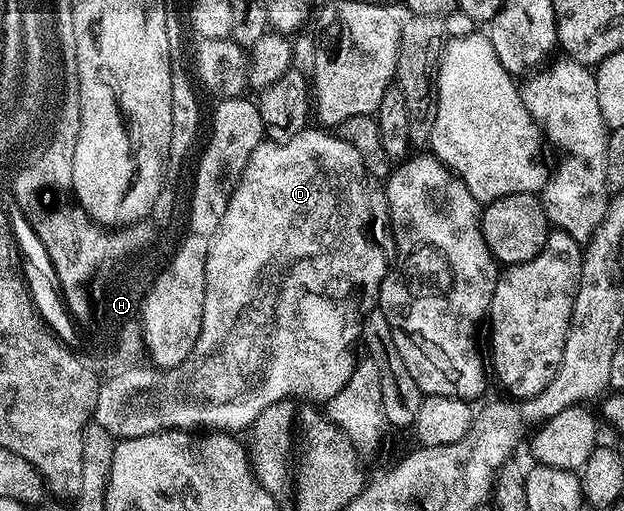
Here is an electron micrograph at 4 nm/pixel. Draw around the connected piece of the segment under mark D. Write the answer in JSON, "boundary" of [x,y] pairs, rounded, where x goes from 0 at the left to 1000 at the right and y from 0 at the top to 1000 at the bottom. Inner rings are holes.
{"boundary":[[[511,249],[486,252],[462,276],[423,274],[399,311],[380,366],[370,376],[364,405],[354,417],[354,431],[337,474],[330,505],[330,581],[325,622],[321,659],[309,679],[309,705],[298,722],[293,722],[293,730],[274,730],[268,746],[258,746],[255,738],[242,738],[242,746],[218,746],[218,740],[204,740],[199,734],[167,744],[159,755],[149,810],[151,830],[168,836],[168,843],[188,836],[188,840],[236,840],[242,847],[255,847],[258,816],[284,816],[284,793],[290,793],[290,785],[306,785],[306,843],[317,841],[324,832],[327,832],[324,838],[332,843],[378,843],[377,840],[396,843],[404,838],[413,814],[428,796],[446,785],[494,777],[498,785],[529,787],[530,779],[540,773],[540,765],[546,765],[546,757],[559,750],[559,734],[566,734],[572,697],[569,699],[567,687],[563,685],[563,673],[577,665],[582,630],[609,587],[623,528],[620,509],[625,513],[633,493],[635,476],[623,438],[615,364],[596,348],[585,319],[579,319],[579,303],[572,303],[572,295],[566,295],[559,280],[548,276],[535,258],[519,256]],[[208,775],[218,777],[216,816],[204,816],[204,787]]]}

